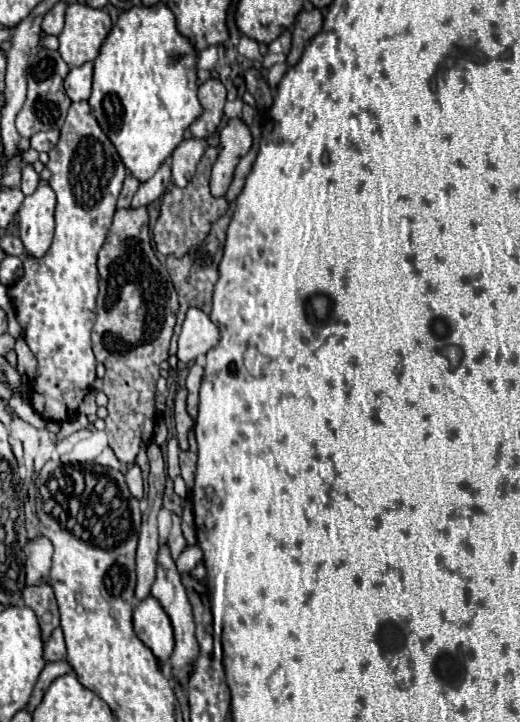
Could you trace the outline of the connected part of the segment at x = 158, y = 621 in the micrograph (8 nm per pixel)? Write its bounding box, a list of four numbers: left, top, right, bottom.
[133,596,173,666]

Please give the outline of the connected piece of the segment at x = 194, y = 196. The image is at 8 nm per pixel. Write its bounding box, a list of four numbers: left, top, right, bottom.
[153,146,229,256]

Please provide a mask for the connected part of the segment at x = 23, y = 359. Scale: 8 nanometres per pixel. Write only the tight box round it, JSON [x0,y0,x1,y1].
[15,338,37,384]

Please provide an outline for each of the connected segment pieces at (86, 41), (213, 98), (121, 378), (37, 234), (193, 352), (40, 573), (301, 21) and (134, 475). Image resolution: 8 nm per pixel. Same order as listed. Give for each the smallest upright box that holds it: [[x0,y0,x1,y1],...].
[[59,4,111,68],[189,78,227,138],[93,208,177,464],[19,180,55,258],[177,308,219,364],[27,536,53,586],[287,8,323,66],[125,464,143,498]]

